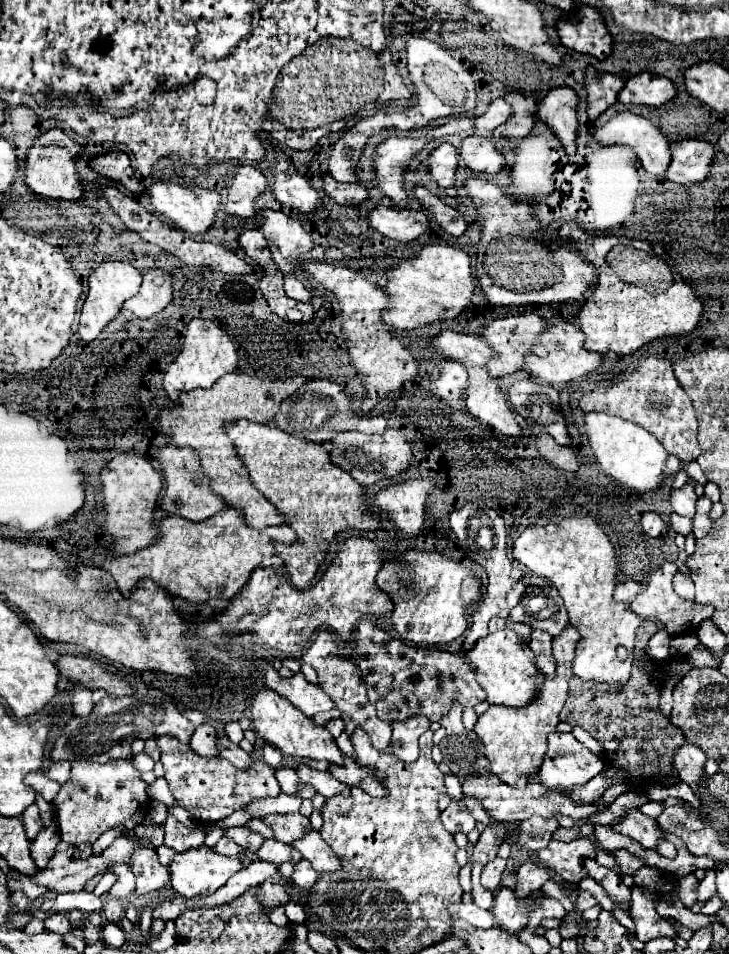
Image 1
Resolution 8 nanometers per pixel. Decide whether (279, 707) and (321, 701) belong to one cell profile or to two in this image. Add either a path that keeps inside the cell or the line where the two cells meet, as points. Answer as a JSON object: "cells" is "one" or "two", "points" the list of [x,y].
{"cells":"two","points":[[267,688],[286,698],[293,706],[302,710],[303,714],[312,718]]}

